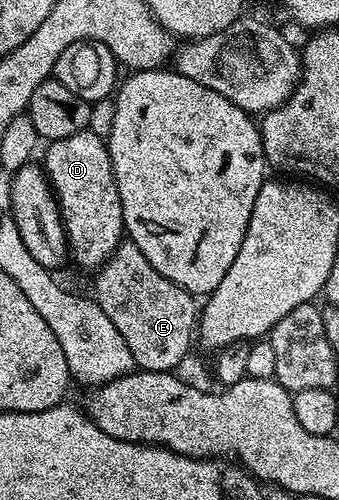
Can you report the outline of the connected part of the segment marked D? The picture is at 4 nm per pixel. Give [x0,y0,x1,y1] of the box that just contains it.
[42,130,126,269]

